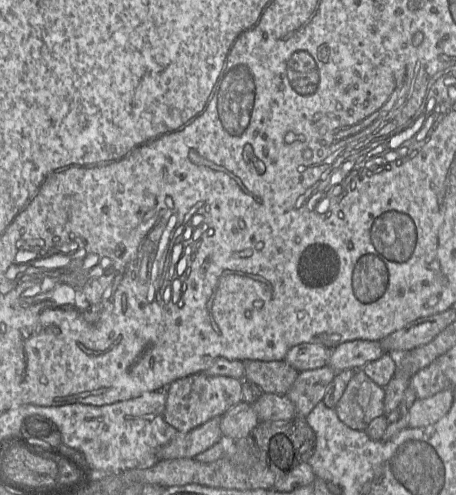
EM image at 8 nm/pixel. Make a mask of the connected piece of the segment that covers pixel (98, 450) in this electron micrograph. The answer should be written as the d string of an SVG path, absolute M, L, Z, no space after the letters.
M155 390L141 394L140 396L118 401L111 404L95 406L83 403L71 403L59 406L35 405L19 412L19 418L27 418L31 415L40 415L54 422L60 432L62 443L83 453L86 462L96 475L119 473L130 468L144 468L157 460L157 451L177 436L178 431L168 424L164 418L166 404L166 391Z

